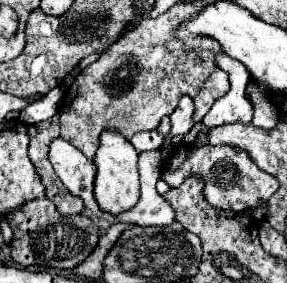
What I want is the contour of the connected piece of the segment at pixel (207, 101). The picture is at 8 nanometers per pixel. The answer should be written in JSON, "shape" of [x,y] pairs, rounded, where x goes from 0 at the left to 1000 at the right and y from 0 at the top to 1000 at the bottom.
{"shape":[[[756,247],[735,261],[735,276],[714,290],[714,304],[700,311],[693,339],[679,346],[679,410],[672,410],[672,445],[693,445],[707,410],[728,396],[728,382],[742,375],[749,353],[763,353],[770,339],[784,339],[798,325],[805,297],[798,297],[798,269],[777,247]]]}

